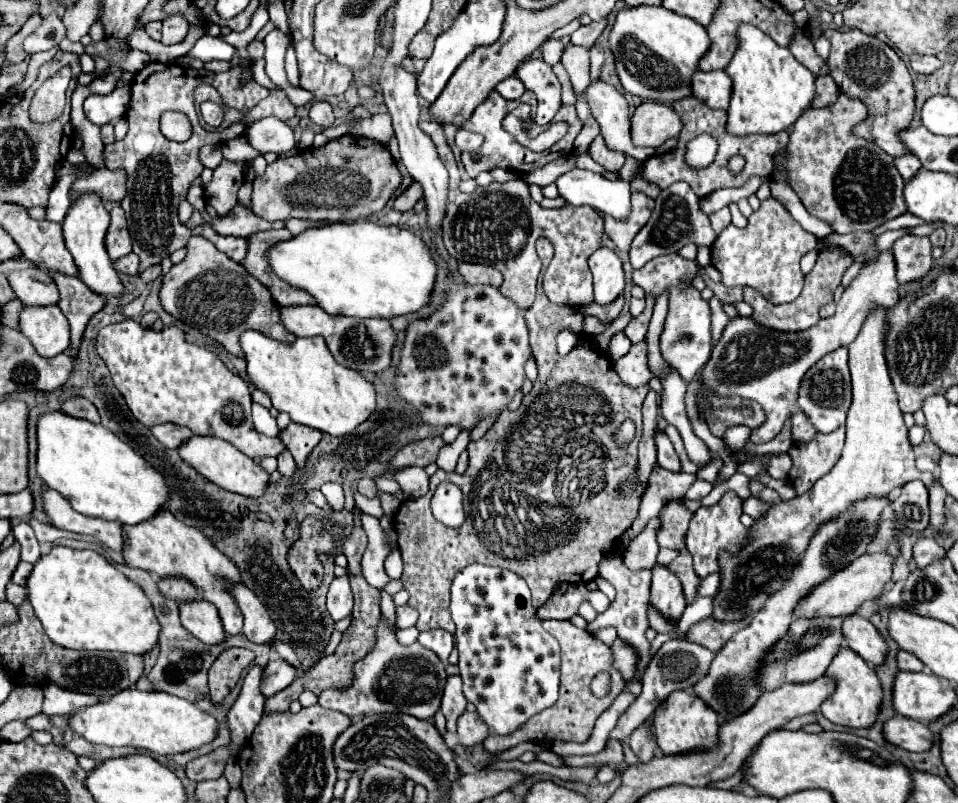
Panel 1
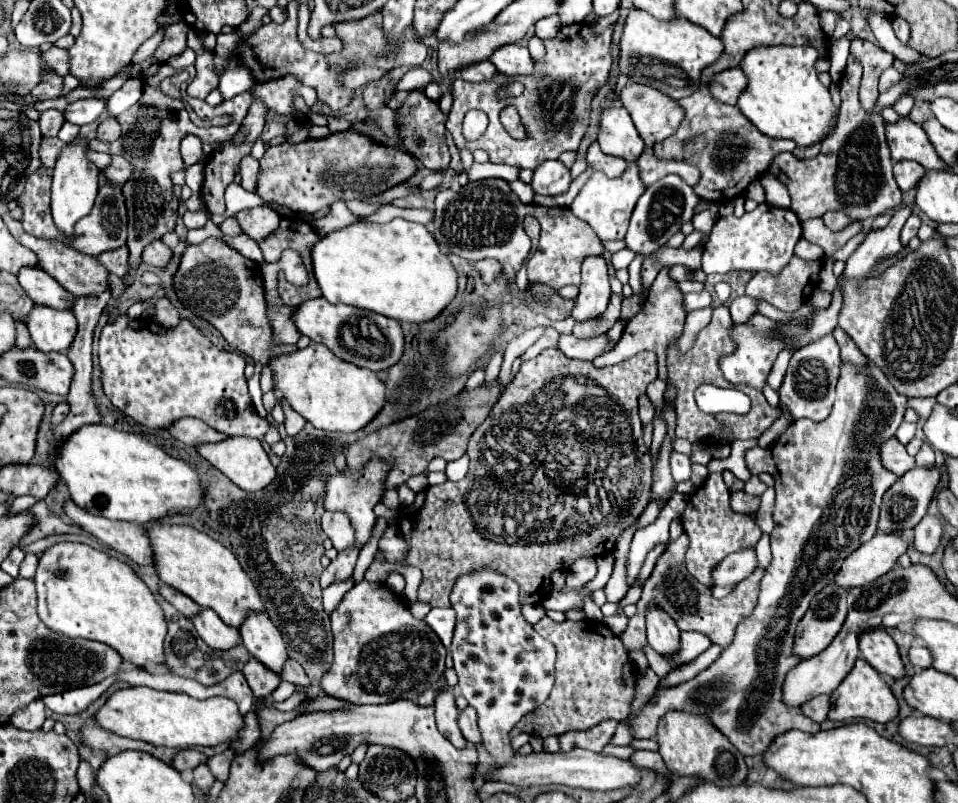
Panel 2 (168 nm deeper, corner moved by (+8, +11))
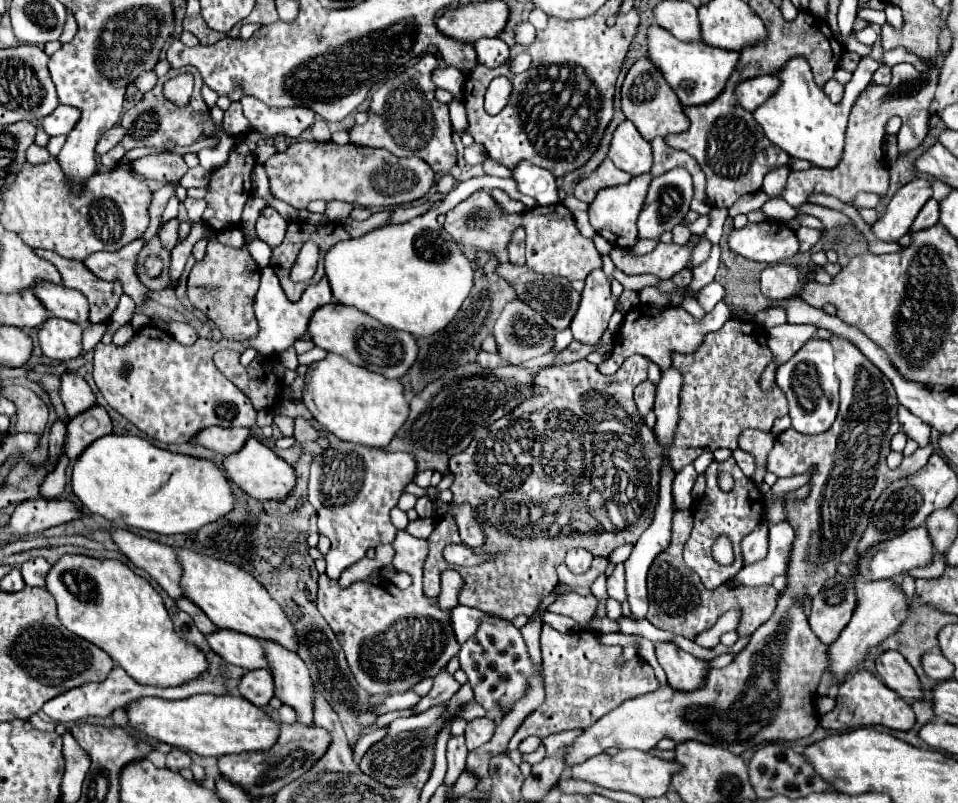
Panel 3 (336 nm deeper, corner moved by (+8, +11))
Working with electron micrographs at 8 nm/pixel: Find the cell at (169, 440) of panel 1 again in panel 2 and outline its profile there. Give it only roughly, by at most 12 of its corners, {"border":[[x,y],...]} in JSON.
{"border":[[192,417],[176,421],[168,431],[178,441],[200,447],[228,435]]}

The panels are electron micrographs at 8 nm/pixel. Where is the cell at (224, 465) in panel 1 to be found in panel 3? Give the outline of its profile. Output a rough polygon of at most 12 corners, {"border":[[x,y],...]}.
{"border":[[258,439],[222,461],[250,497],[284,499],[294,469]]}

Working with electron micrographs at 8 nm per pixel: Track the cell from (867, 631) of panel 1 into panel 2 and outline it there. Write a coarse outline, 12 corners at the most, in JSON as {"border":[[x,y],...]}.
{"border":[[862,633],[860,653],[880,675],[906,675],[894,639]]}

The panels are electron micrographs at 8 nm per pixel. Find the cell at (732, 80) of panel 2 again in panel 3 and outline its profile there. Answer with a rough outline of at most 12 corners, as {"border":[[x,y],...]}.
{"border":[[774,75],[740,81],[734,89],[738,103],[750,111],[762,105]]}

